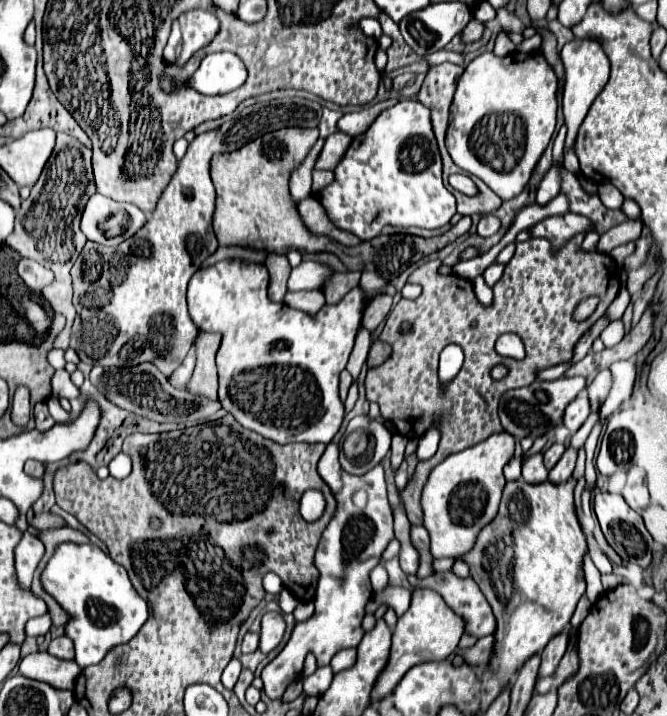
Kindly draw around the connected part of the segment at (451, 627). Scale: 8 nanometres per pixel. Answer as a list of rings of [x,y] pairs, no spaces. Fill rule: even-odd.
[[[415,588],[412,592],[411,606],[395,626],[389,666],[385,666],[385,672],[377,680],[373,700],[379,700],[387,692],[391,692],[409,668],[423,662],[447,660],[455,652],[459,638],[463,636],[463,620],[445,604],[445,600],[437,592],[427,588]]]

